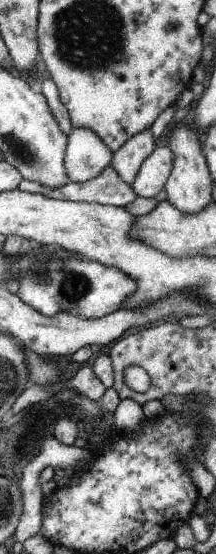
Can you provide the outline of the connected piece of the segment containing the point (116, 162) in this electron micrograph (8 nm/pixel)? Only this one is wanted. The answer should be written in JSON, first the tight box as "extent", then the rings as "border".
{"extent":[111,126,156,187],"border":[[[151,126],[144,132],[136,133],[131,140],[123,144],[113,153],[111,165],[116,169],[118,176],[131,187],[141,164],[156,148]]]}

